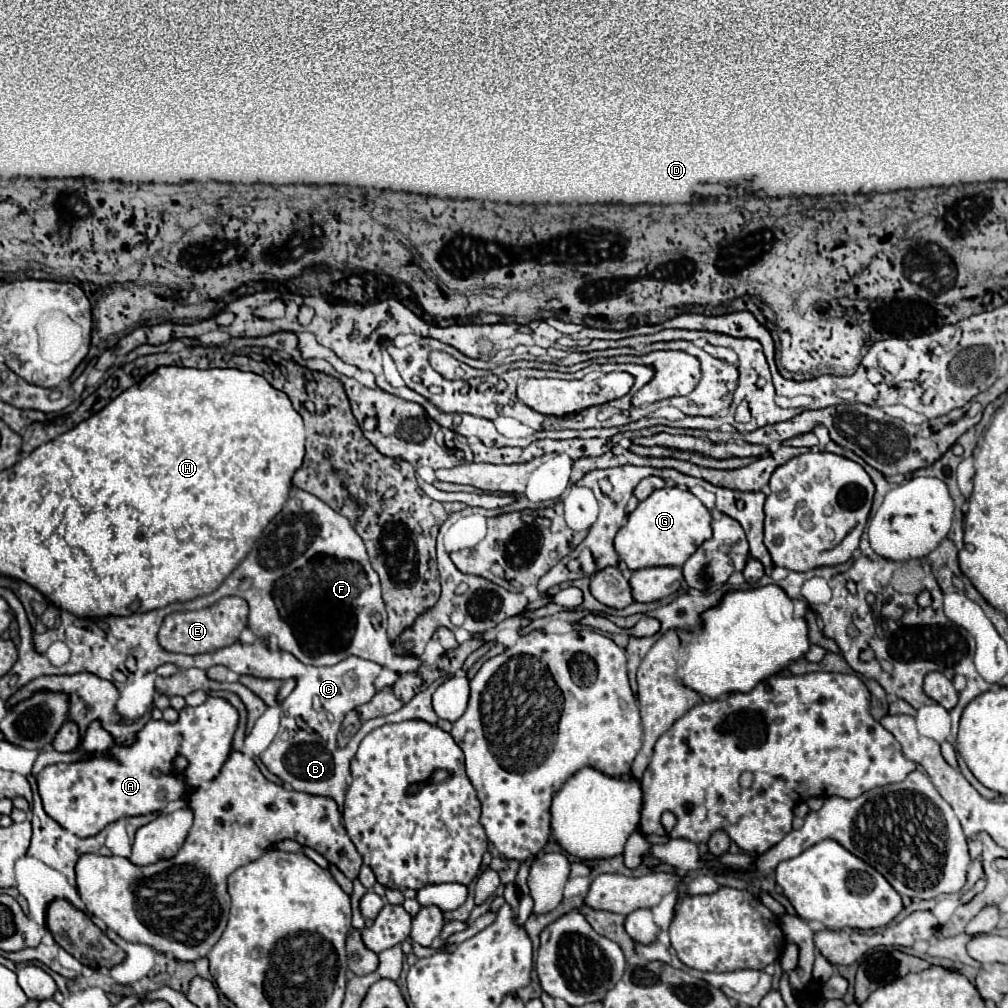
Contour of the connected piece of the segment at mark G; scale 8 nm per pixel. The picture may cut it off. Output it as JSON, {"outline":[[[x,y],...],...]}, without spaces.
{"outline":[[[664,487],[654,491],[646,501],[638,503],[636,511],[628,515],[628,523],[618,531],[614,539],[614,549],[618,557],[628,565],[630,571],[640,571],[646,567],[682,567],[686,559],[712,535],[710,527],[710,511],[702,505],[698,497],[694,497],[690,491],[682,491],[676,487]]]}

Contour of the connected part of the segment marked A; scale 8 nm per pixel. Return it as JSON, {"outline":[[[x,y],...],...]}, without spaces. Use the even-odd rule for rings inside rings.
{"outline":[[[208,697],[206,703],[202,703],[198,707],[182,709],[180,719],[174,725],[166,723],[164,719],[162,721],[150,719],[144,725],[144,729],[138,733],[138,741],[132,747],[114,747],[112,745],[106,753],[92,755],[92,759],[88,759],[88,761],[56,763],[56,765],[48,765],[44,771],[40,771],[36,779],[38,779],[38,791],[40,791],[40,797],[44,803],[44,811],[54,821],[58,821],[66,831],[70,831],[78,837],[96,835],[108,823],[118,821],[128,815],[146,815],[152,811],[162,811],[168,801],[182,799],[188,791],[192,791],[200,783],[212,781],[218,775],[220,767],[224,765],[224,761],[228,759],[228,755],[232,751],[232,735],[236,731],[236,725],[238,725],[238,711],[228,701],[224,701],[220,697]],[[178,753],[182,753],[190,763],[184,775],[172,775],[172,759]],[[156,767],[160,767],[160,773],[162,773],[160,777],[152,775],[152,771]]]}

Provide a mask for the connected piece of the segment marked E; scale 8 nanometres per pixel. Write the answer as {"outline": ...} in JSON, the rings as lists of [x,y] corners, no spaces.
{"outline":[[[226,597],[206,609],[170,613],[158,631],[158,643],[162,649],[170,653],[184,653],[184,655],[214,653],[222,647],[238,643],[240,633],[246,625],[248,625],[248,603],[242,597]]]}

